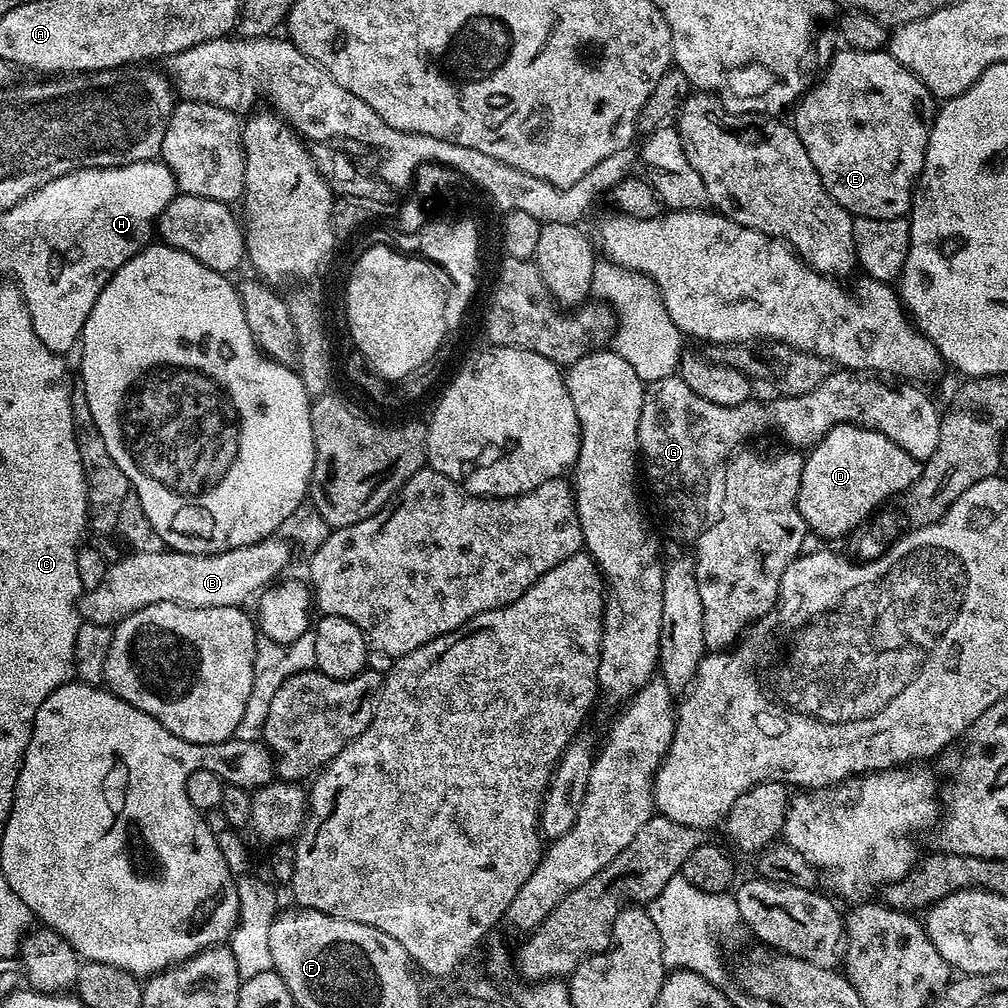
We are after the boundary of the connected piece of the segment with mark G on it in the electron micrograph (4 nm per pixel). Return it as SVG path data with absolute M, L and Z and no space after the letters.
M836 370L817 388L804 394L777 395L776 400L764 405L756 398L749 398L738 406L718 406L706 402L706 398L698 398L678 374L649 383L642 402L642 418L638 418L638 452L665 530L676 540L695 541L706 524L700 513L704 475L711 468L719 469L763 428L776 428L777 434L788 443L785 445L808 450L834 426L853 424L880 432L890 442L902 446L910 458L928 460L938 450L942 412L920 388L923 387L912 382L889 382L872 374Z

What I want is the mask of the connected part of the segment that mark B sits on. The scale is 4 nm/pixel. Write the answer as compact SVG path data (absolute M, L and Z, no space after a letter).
M269 538L250 546L216 552L213 556L171 550L154 554L132 552L125 560L113 563L98 586L81 595L80 615L89 624L115 626L130 614L158 602L174 602L191 608L234 608L250 599L252 592L254 596L269 587L281 575L279 572L288 564L288 548L289 541Z

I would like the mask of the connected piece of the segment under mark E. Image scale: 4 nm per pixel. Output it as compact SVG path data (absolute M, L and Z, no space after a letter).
M845 47L833 55L831 62L824 69L819 80L796 101L794 113L794 127L802 146L806 146L806 154L810 154L810 162L814 162L814 170L818 170L818 178L826 186L826 190L843 206L851 212L853 217L869 216L870 218L898 218L907 217L912 210L912 201L918 192L920 182L920 171L924 169L924 159L928 149L928 135L932 132L932 121L935 120L938 111L938 101L932 95L931 90L918 79L912 71L902 62L893 58L892 53L887 50L879 52L856 52L852 48Z

